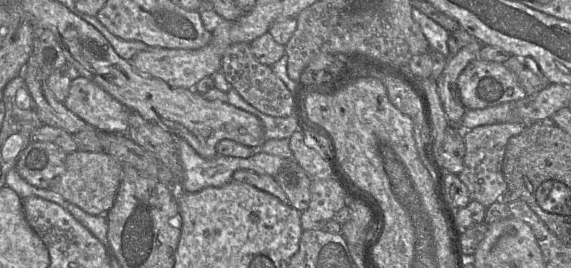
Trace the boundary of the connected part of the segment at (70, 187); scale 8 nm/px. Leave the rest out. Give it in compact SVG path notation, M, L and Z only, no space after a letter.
M75 151L67 155L64 168L49 189L91 215L104 215L113 206L122 178L122 165L105 152Z

